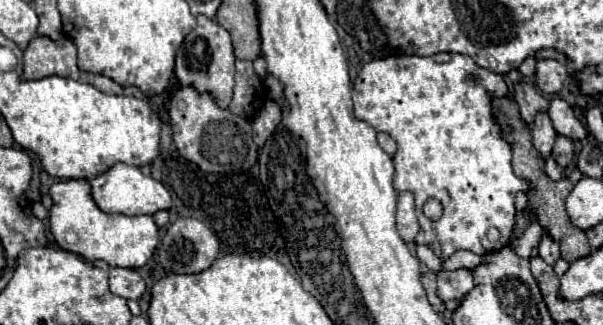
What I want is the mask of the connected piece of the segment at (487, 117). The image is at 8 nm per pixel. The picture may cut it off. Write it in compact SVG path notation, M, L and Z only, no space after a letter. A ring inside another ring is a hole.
M435 53L429 57L389 55L383 59L373 59L363 65L353 83L355 117L395 139L395 191L411 191L415 195L421 239L425 239L425 245L431 247L433 253L443 261L459 249L487 255L509 245L515 219L513 199L519 191L527 191L527 181L513 173L511 145L505 141L501 127L495 122L495 111L491 109L493 99L499 94L506 97L508 93L503 75L483 69L469 55L459 53ZM427 199L441 201L443 215L439 221L431 221L423 215L423 205Z

